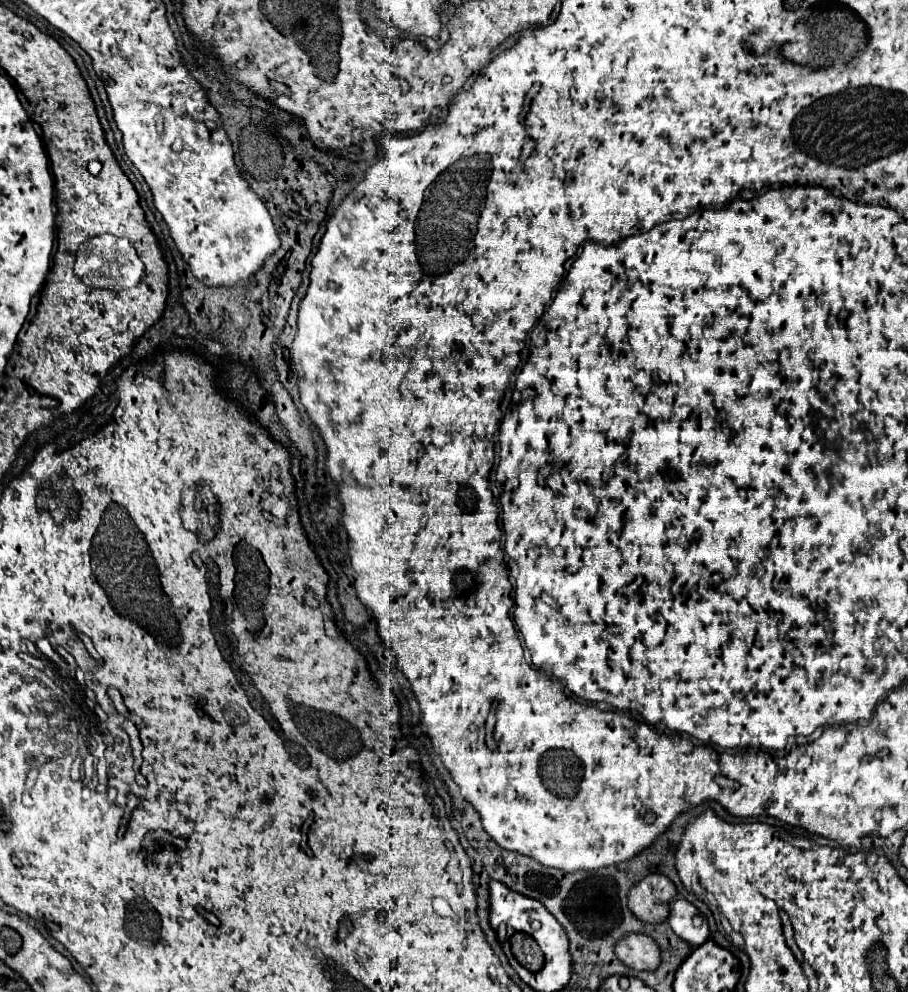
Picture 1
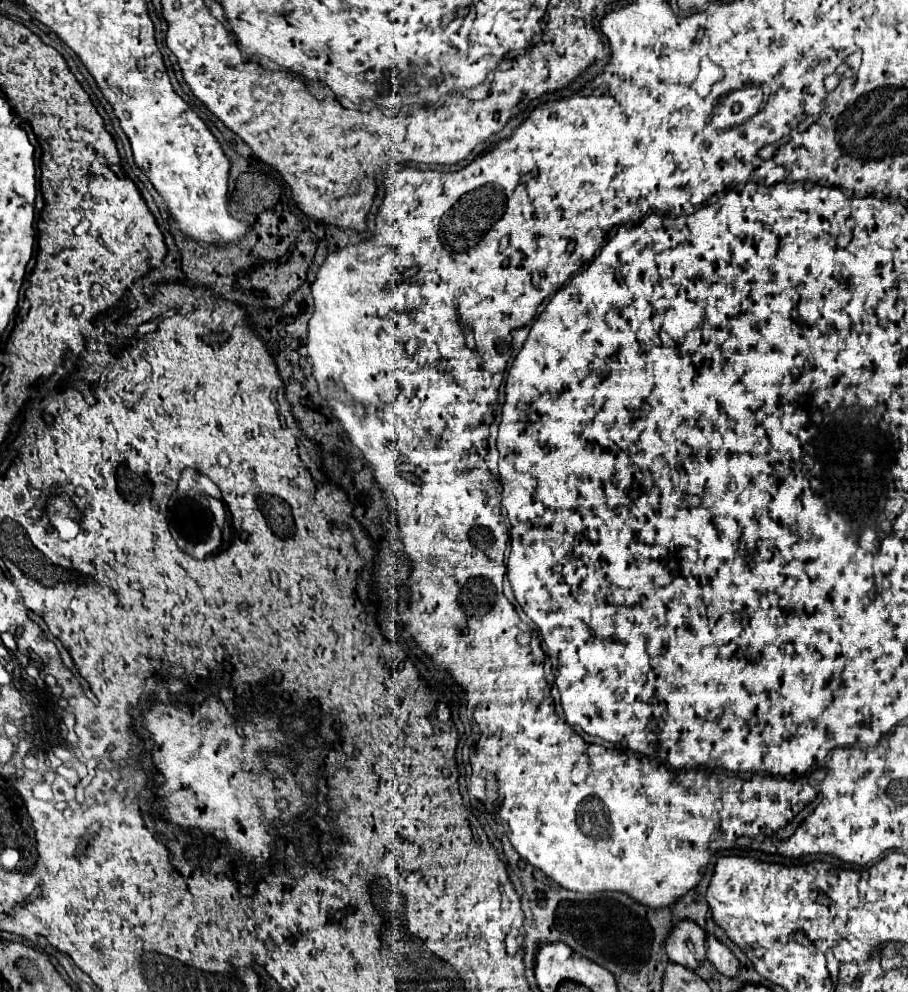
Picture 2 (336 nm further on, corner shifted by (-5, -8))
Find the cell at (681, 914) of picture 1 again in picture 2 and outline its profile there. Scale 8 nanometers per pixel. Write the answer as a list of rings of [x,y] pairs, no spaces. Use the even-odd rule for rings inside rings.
[[[707,934],[707,960],[725,976],[737,976],[739,960],[733,956],[733,952],[719,942],[715,936]]]

